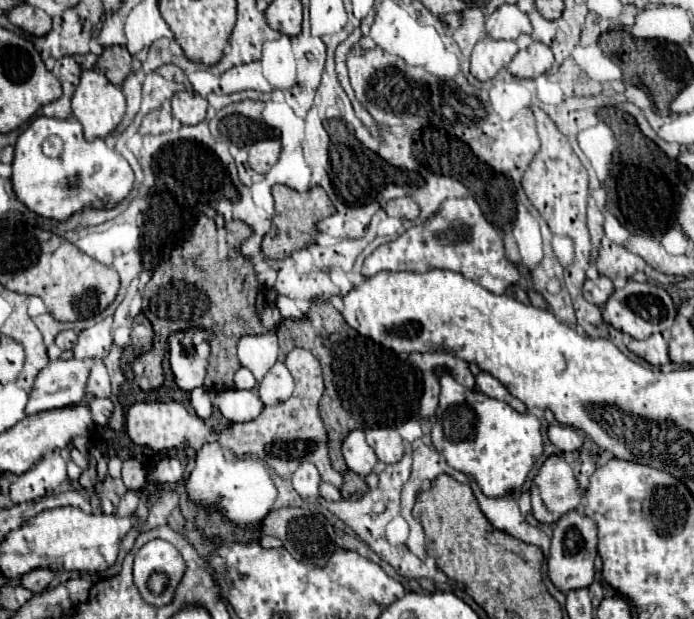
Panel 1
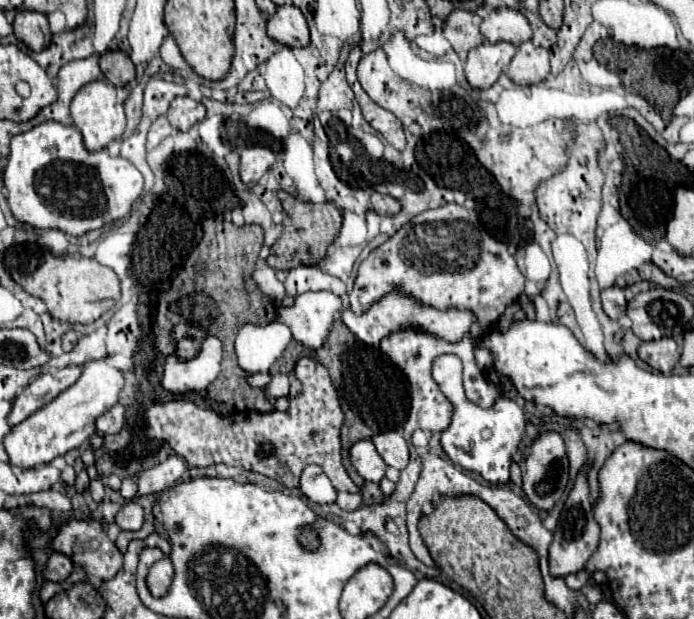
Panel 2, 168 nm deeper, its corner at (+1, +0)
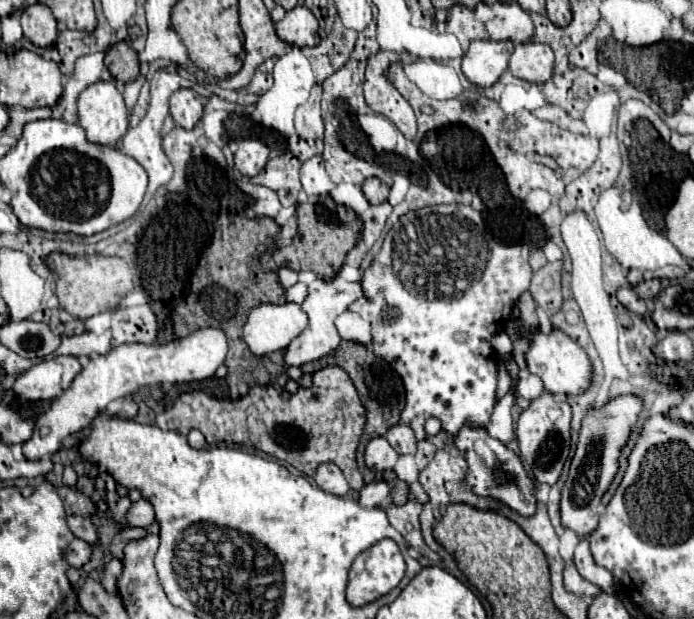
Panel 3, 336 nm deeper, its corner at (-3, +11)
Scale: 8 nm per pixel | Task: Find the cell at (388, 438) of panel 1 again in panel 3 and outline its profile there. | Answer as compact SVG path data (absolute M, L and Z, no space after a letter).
M395 424L387 430L385 434L387 442L395 448L397 454L415 454L417 450L417 440L415 440L415 434L413 430L407 426L407 424Z

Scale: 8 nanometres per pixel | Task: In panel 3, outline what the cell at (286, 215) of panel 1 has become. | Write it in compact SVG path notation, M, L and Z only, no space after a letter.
M321 196L315 204L305 202L297 206L297 224L299 224L297 238L291 244L279 246L273 252L275 266L277 268L289 266L295 272L313 270L317 274L323 274L325 280L331 280L341 268L349 248L353 248L353 244L359 240L361 222L357 214L347 206L335 204L331 196Z

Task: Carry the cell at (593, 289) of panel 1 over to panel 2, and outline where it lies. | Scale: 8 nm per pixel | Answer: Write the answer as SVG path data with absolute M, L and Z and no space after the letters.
M609 287L601 291L601 299L603 299L603 309L611 319L621 319L625 317L625 307L627 307L627 299L623 289L619 287Z

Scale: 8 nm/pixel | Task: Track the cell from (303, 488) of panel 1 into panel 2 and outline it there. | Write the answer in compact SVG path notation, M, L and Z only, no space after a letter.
M309 465L301 475L301 491L317 505L331 505L337 499L337 491L333 489L329 477L323 473L321 467Z

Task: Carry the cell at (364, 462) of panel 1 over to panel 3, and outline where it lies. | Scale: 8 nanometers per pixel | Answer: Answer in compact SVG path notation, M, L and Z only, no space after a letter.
M383 436L373 438L365 448L365 464L373 472L393 470L397 458L399 458L399 454L389 446L389 442Z

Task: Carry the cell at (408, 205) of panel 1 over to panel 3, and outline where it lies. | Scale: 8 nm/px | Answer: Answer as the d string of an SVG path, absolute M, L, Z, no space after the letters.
M369 178L369 180L363 184L363 192L365 192L365 196L367 196L367 200L369 200L371 204L381 204L381 202L385 202L385 200L389 198L389 186L383 184L383 182L377 180L377 178Z

